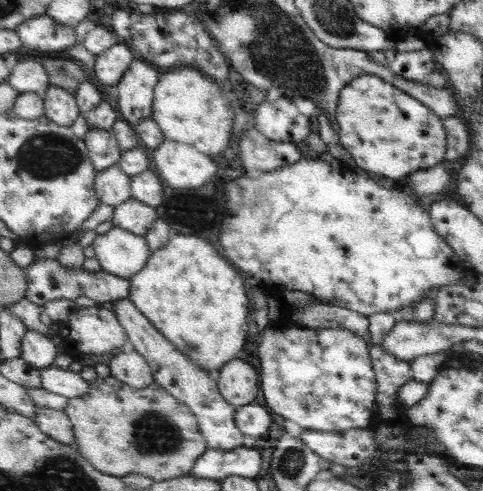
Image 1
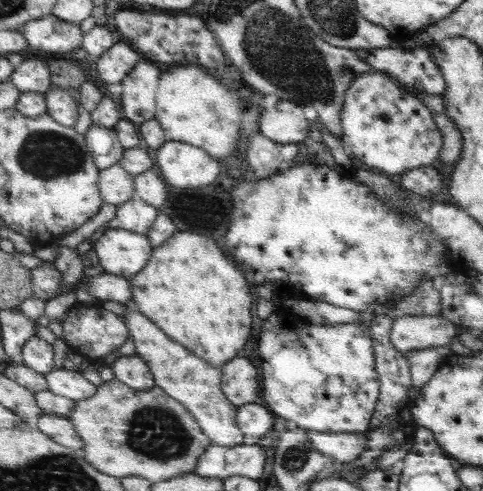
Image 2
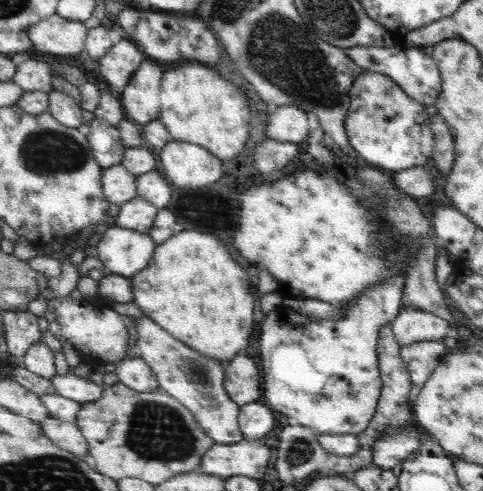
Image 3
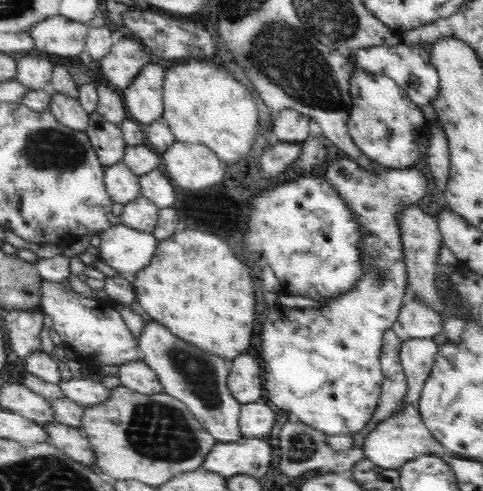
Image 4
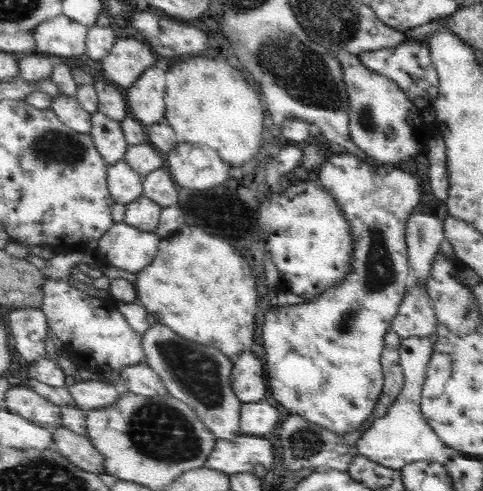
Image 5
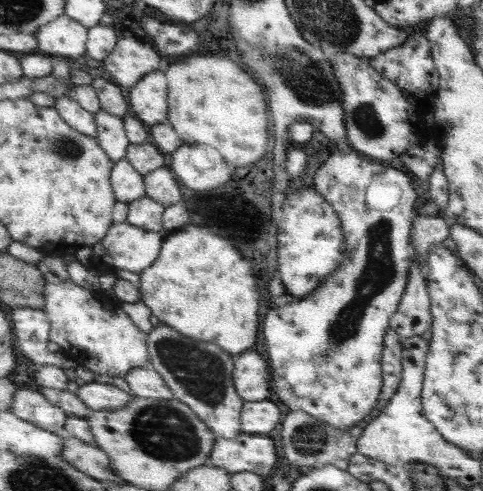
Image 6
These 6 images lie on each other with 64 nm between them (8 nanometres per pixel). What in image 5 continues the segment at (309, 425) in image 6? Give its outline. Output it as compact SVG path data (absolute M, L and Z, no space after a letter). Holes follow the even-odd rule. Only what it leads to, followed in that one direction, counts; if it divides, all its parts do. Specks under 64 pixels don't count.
M387 332L385 334L385 344L383 344L383 352L381 352L381 372L383 372L383 390L379 394L379 400L373 408L373 414L365 420L365 424L355 430L355 432L349 432L349 434L343 434L343 436L335 436L335 434L329 434L329 430L323 430L321 426L315 426L315 424L309 424L305 422L301 416L291 416L281 424L281 434L279 434L279 444L281 444L281 460L283 460L283 468L289 470L289 472L297 472L297 468L311 468L313 464L313 470L317 470L319 466L323 466L323 472L325 468L329 470L339 470L339 472L347 472L347 466L349 462L353 460L353 456L357 456L357 440L363 436L363 432L367 428L371 428L373 422L377 422L377 418L385 416L385 412L393 406L393 402L401 396L401 390L403 390L403 368L399 364L399 342L401 338L395 334L395 332Z

